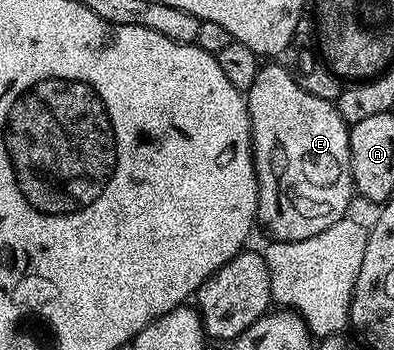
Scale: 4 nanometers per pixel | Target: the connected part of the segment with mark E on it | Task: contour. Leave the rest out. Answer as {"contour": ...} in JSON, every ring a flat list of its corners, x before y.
{"contour":[[265,63,260,66,255,75,255,83,247,91,249,102,249,126,253,136,253,166,257,176,257,221,275,241,294,241,295,239,311,239,311,235,319,235,319,231,327,231,336,221,341,220,350,212,349,204,355,198,351,163,349,162,349,126,339,115,336,104,327,99,319,99,319,95,311,95,301,86,296,76,292,77,287,70,277,63]]}

